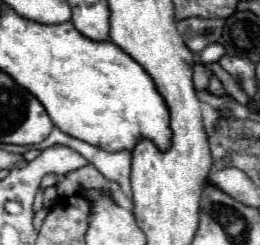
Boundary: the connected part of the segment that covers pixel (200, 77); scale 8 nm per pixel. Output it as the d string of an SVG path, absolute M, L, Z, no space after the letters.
M194 64L194 86L196 86L196 90L206 90L208 88L208 80L210 80L210 76L212 76L212 72L206 68L206 66L202 66L202 64Z

